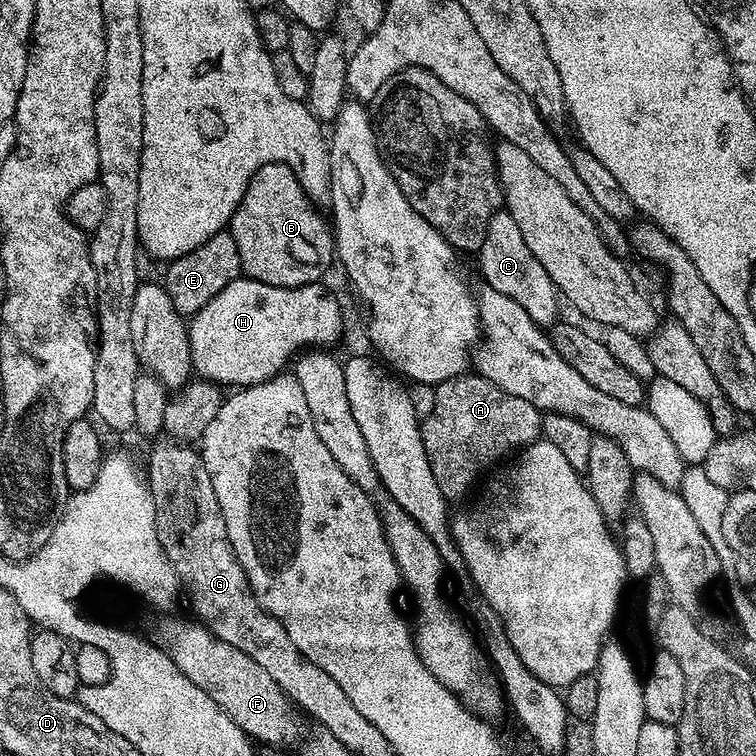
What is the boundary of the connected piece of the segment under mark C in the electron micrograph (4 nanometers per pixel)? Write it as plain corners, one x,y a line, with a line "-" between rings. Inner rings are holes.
501,210
490,218
486,226
486,242
481,246
480,272
484,275
483,283
489,288
498,290
498,294
506,294
506,298
514,298
535,324
552,326
557,323
556,315
560,312
561,297
558,295
554,282
546,270
542,270
542,262
530,254
530,246
526,246
522,238
522,230
518,230
518,222
510,218
506,210

